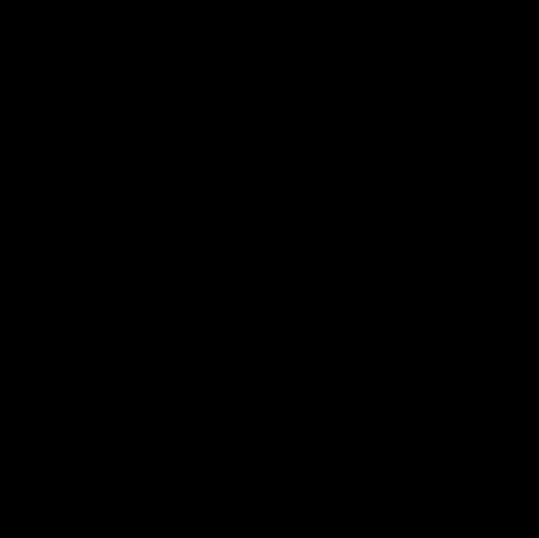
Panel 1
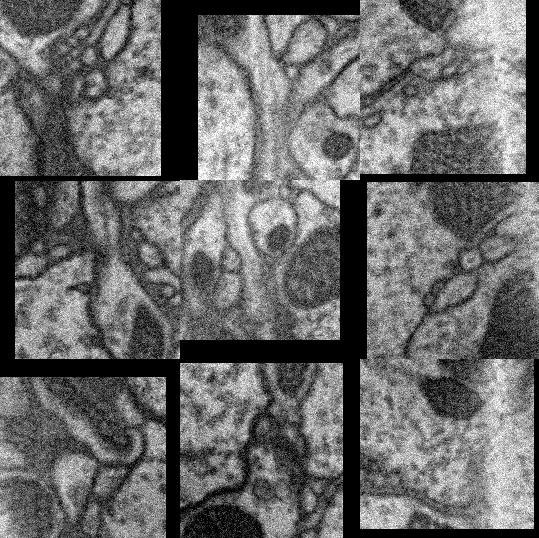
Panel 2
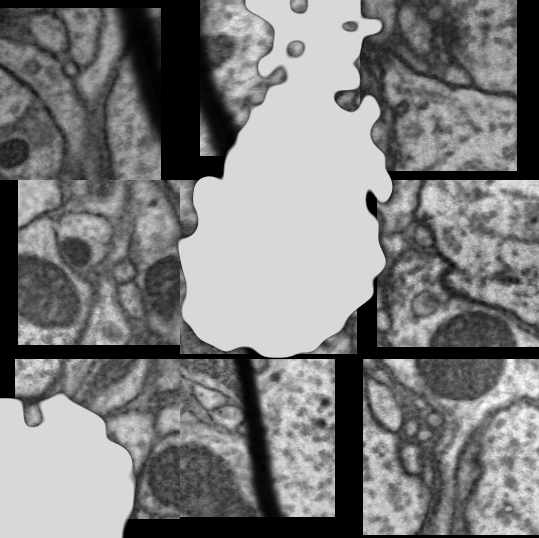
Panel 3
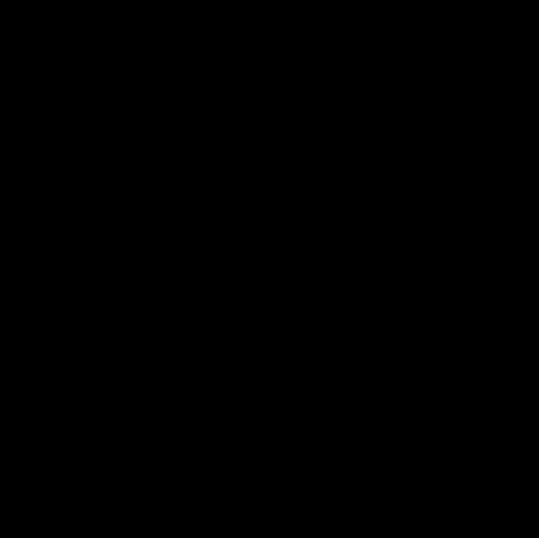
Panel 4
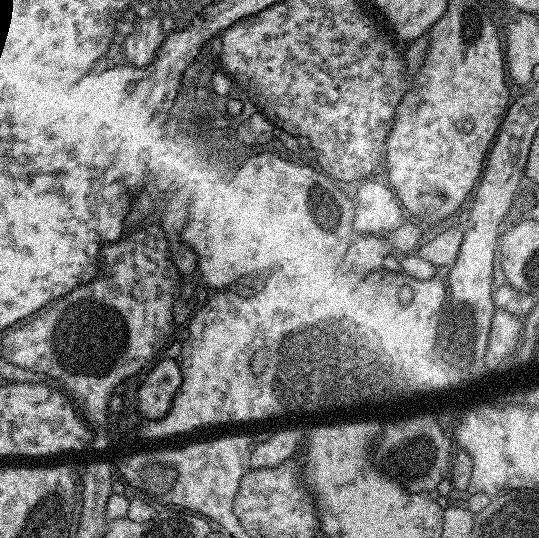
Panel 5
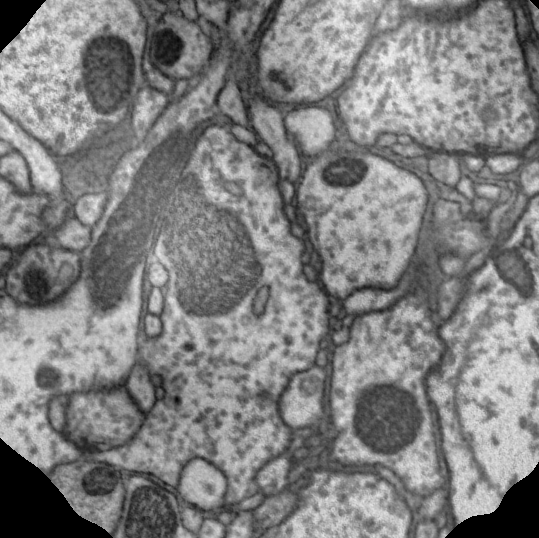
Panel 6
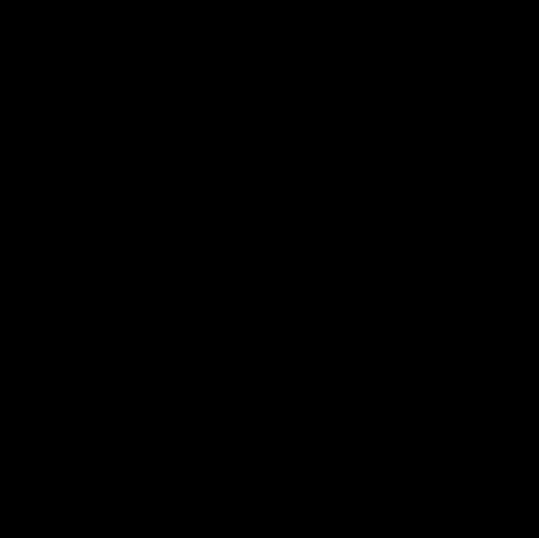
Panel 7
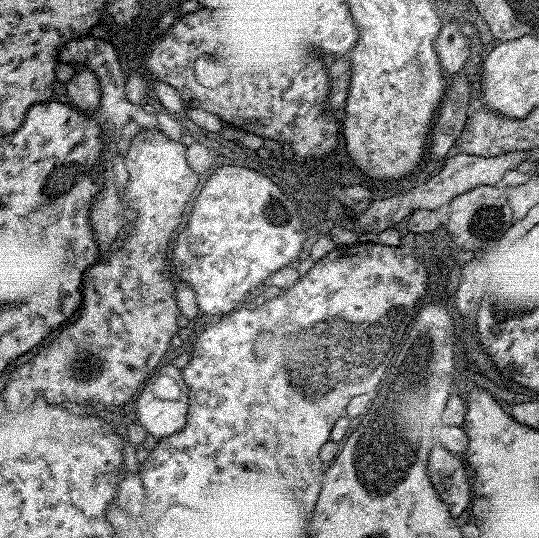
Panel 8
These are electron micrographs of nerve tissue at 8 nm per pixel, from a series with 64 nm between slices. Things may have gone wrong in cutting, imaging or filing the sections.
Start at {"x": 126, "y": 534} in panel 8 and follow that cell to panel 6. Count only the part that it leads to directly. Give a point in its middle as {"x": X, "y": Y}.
{"x": 274, "y": 510}

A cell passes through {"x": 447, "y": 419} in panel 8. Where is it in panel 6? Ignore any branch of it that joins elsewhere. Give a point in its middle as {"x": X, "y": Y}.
{"x": 87, "y": 210}

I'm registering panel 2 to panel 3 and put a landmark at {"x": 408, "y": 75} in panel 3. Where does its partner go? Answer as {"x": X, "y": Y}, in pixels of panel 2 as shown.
{"x": 77, "y": 259}

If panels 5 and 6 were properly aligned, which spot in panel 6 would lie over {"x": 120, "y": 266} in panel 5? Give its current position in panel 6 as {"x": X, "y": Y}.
{"x": 415, "y": 350}

